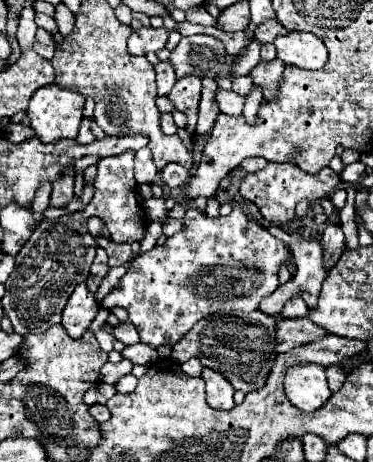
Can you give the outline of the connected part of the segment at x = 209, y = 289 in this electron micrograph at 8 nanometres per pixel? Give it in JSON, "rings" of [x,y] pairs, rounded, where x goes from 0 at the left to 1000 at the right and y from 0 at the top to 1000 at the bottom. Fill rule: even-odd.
{"rings":[[[625,450],[625,459],[603,472],[560,472],[534,455],[501,455],[491,481],[496,494],[464,506],[437,532],[416,532],[410,541],[367,554],[340,593],[276,649],[276,667],[335,667],[346,693],[373,719],[378,740],[410,753],[426,753],[437,745],[475,745],[475,736],[485,736],[485,727],[496,727],[496,719],[507,719],[507,710],[517,710],[517,701],[550,684],[619,671],[689,671],[700,645],[743,628],[748,580],[769,576],[780,563],[775,537],[753,519],[727,511],[689,476],[651,463],[646,450]]]}

